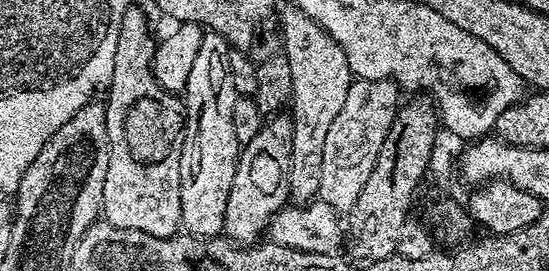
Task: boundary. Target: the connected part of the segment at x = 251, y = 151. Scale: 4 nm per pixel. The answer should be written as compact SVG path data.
M286 113L269 116L252 141L241 148L224 216L225 238L238 245L250 245L263 238L270 220L290 199L289 169L292 161L293 121Z

